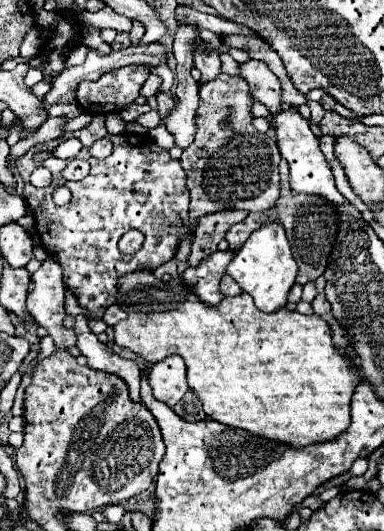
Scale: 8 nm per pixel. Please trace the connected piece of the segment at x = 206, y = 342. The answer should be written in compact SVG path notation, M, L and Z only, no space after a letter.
M139 268L117 280L115 304L125 308L127 318L113 326L115 344L129 348L147 364L161 362L171 354L181 356L187 366L191 392L201 400L205 414L221 424L245 428L251 434L267 436L289 446L329 442L349 426L349 402L359 382L359 372L333 348L331 328L323 318L315 314L303 316L287 308L263 314L245 292L233 298L225 296L217 306L209 306L201 304L193 292L183 290L183 284L179 276L165 284L149 268Z

